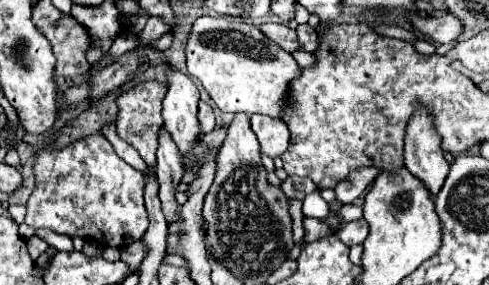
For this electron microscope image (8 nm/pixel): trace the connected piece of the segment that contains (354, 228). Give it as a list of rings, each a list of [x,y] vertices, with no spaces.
[[[361,218],[361,220],[355,220],[355,222],[347,222],[343,224],[339,230],[337,230],[337,236],[347,244],[347,246],[355,246],[355,244],[363,244],[365,238],[369,234],[369,226],[367,222]]]

